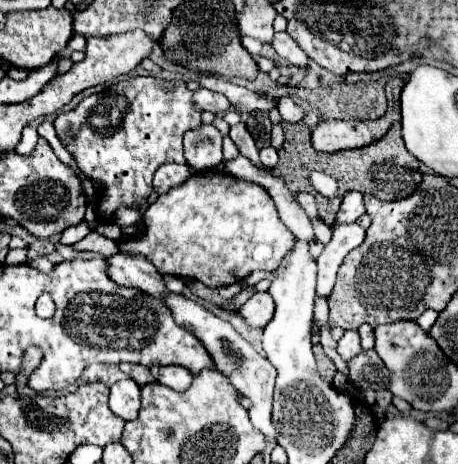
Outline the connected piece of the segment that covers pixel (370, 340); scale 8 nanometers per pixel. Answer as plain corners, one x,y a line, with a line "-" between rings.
360,325
358,333
362,337
362,349
372,349
374,347
374,329
370,325

